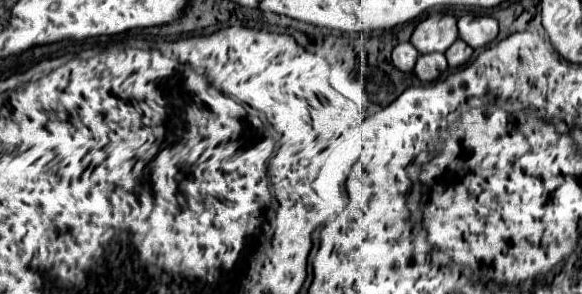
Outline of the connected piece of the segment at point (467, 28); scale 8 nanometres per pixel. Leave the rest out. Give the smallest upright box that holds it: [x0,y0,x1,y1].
[457,16,499,50]

